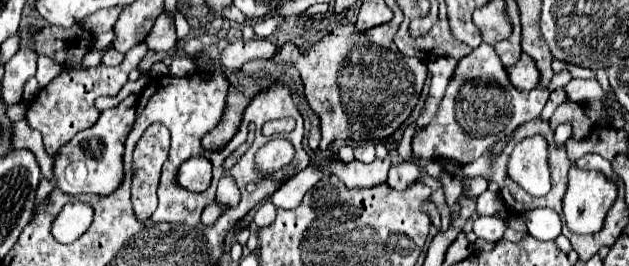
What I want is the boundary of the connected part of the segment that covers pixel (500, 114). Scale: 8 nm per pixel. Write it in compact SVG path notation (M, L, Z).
M481 43L469 55L459 59L457 69L447 85L443 101L439 103L439 113L433 117L427 129L421 129L411 143L415 159L451 159L459 165L471 163L481 157L495 141L501 141L505 135L511 135L521 123L527 123L541 115L541 109L547 103L551 91L565 87L571 81L567 71L555 73L547 89L537 87L533 93L517 91L495 49L487 43Z

